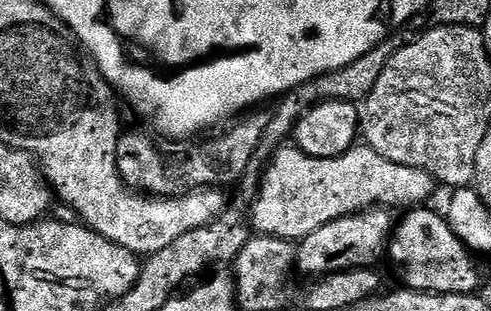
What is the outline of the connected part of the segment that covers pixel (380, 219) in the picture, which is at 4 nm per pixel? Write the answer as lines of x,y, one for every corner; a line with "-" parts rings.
372,208
359,214
350,214
333,220
317,232
305,236
295,251
295,265
298,273
308,274
308,279
322,278
325,274
336,274
342,270
356,270
362,266
376,265
379,253
386,251
393,233
392,211
387,208

